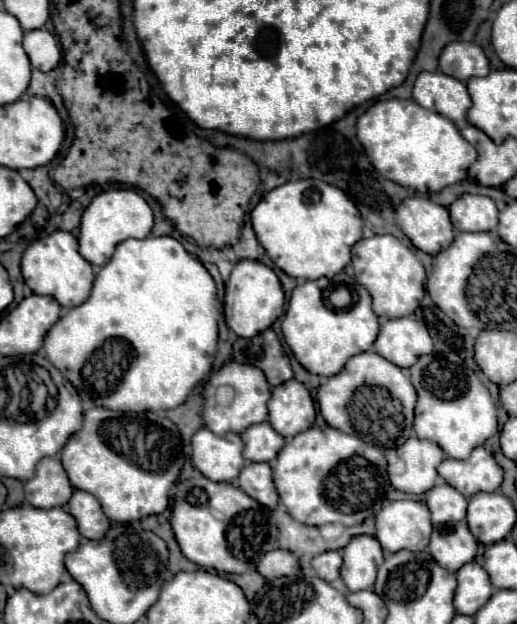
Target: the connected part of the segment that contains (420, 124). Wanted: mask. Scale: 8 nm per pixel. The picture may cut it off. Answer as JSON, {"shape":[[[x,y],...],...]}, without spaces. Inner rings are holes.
{"shape":[[[405,99],[373,103],[357,119],[357,139],[383,177],[419,193],[437,193],[447,185],[463,181],[469,165],[477,159],[475,147],[461,137],[451,119]]]}

